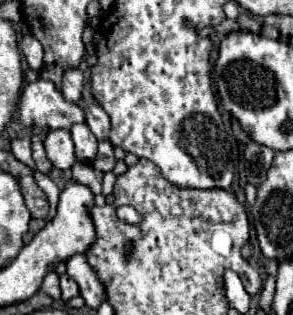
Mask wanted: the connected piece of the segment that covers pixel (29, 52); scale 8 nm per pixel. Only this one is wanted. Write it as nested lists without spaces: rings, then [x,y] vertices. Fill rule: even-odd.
[[[24,36],[22,42],[20,42],[20,50],[26,56],[26,62],[28,62],[28,66],[32,70],[40,70],[42,68],[42,54],[44,52],[42,52],[42,46],[40,46],[40,42],[36,38]]]

